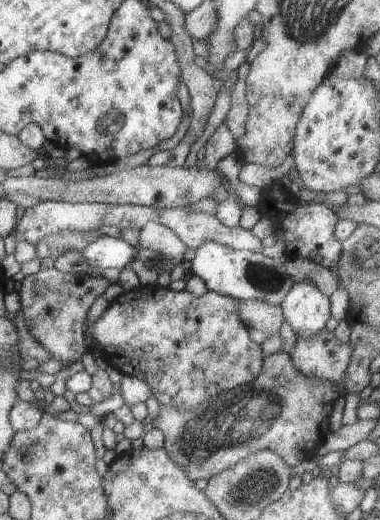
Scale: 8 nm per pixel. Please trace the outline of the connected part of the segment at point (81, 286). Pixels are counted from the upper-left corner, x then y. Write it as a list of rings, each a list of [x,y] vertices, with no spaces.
[[[51,268],[26,276],[22,284],[21,312],[35,341],[51,359],[60,361],[65,368],[81,360],[87,352],[86,330],[83,328],[87,328],[88,311],[109,288],[110,281],[100,272],[99,275],[66,274]]]

